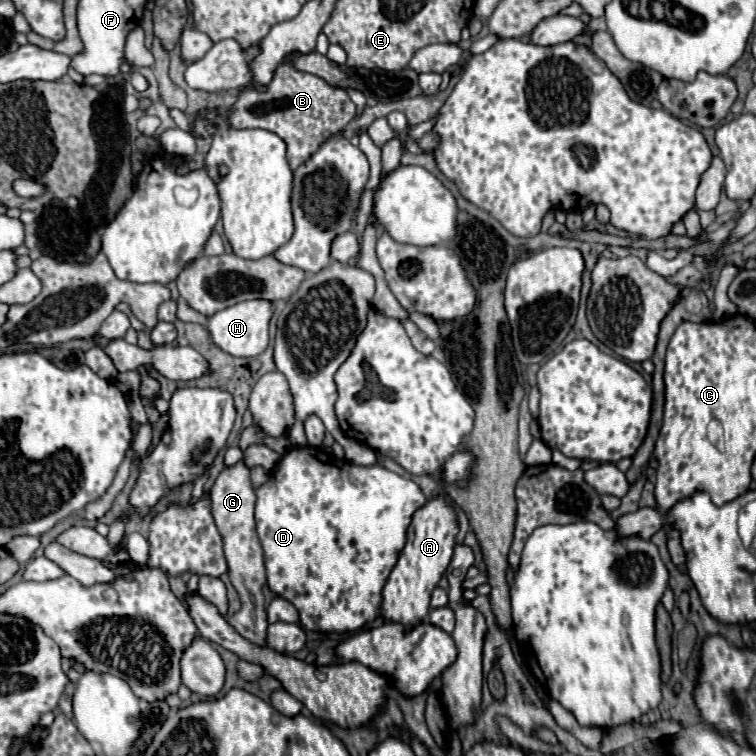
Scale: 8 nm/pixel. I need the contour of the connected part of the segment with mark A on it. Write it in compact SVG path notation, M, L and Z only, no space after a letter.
M442 497L430 499L422 509L418 509L412 517L408 529L408 543L400 553L398 563L394 565L384 589L382 589L382 617L388 623L400 623L406 631L412 631L420 625L430 613L430 595L438 581L442 579L456 545L456 513L450 503Z

